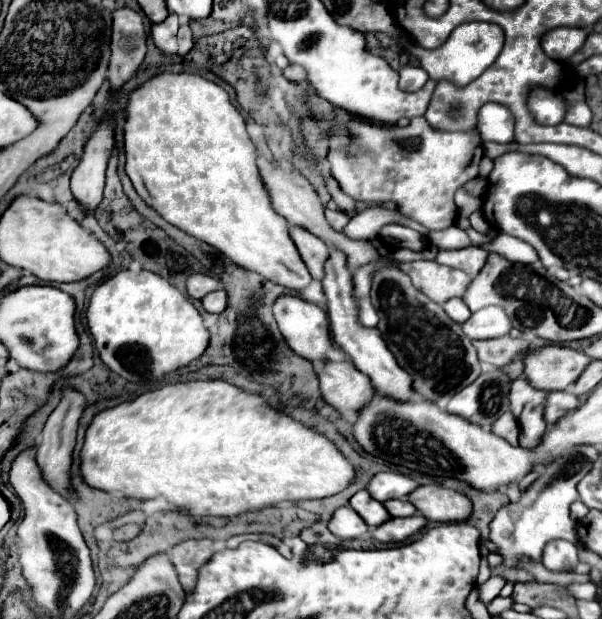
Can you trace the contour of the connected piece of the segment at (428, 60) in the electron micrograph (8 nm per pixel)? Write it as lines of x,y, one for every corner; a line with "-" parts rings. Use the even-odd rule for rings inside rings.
471,22
471,24
461,24
457,26
449,40
435,48
435,50
425,50
423,46
419,46
411,36
403,34
403,46
407,52
411,52
423,66
423,70
427,70
429,78
435,80
435,82
441,82
441,80
447,80
455,86
467,86
469,82
473,82
477,76
481,76
493,62
495,58
499,56
501,48
503,48
503,30
495,24
489,24
489,22

